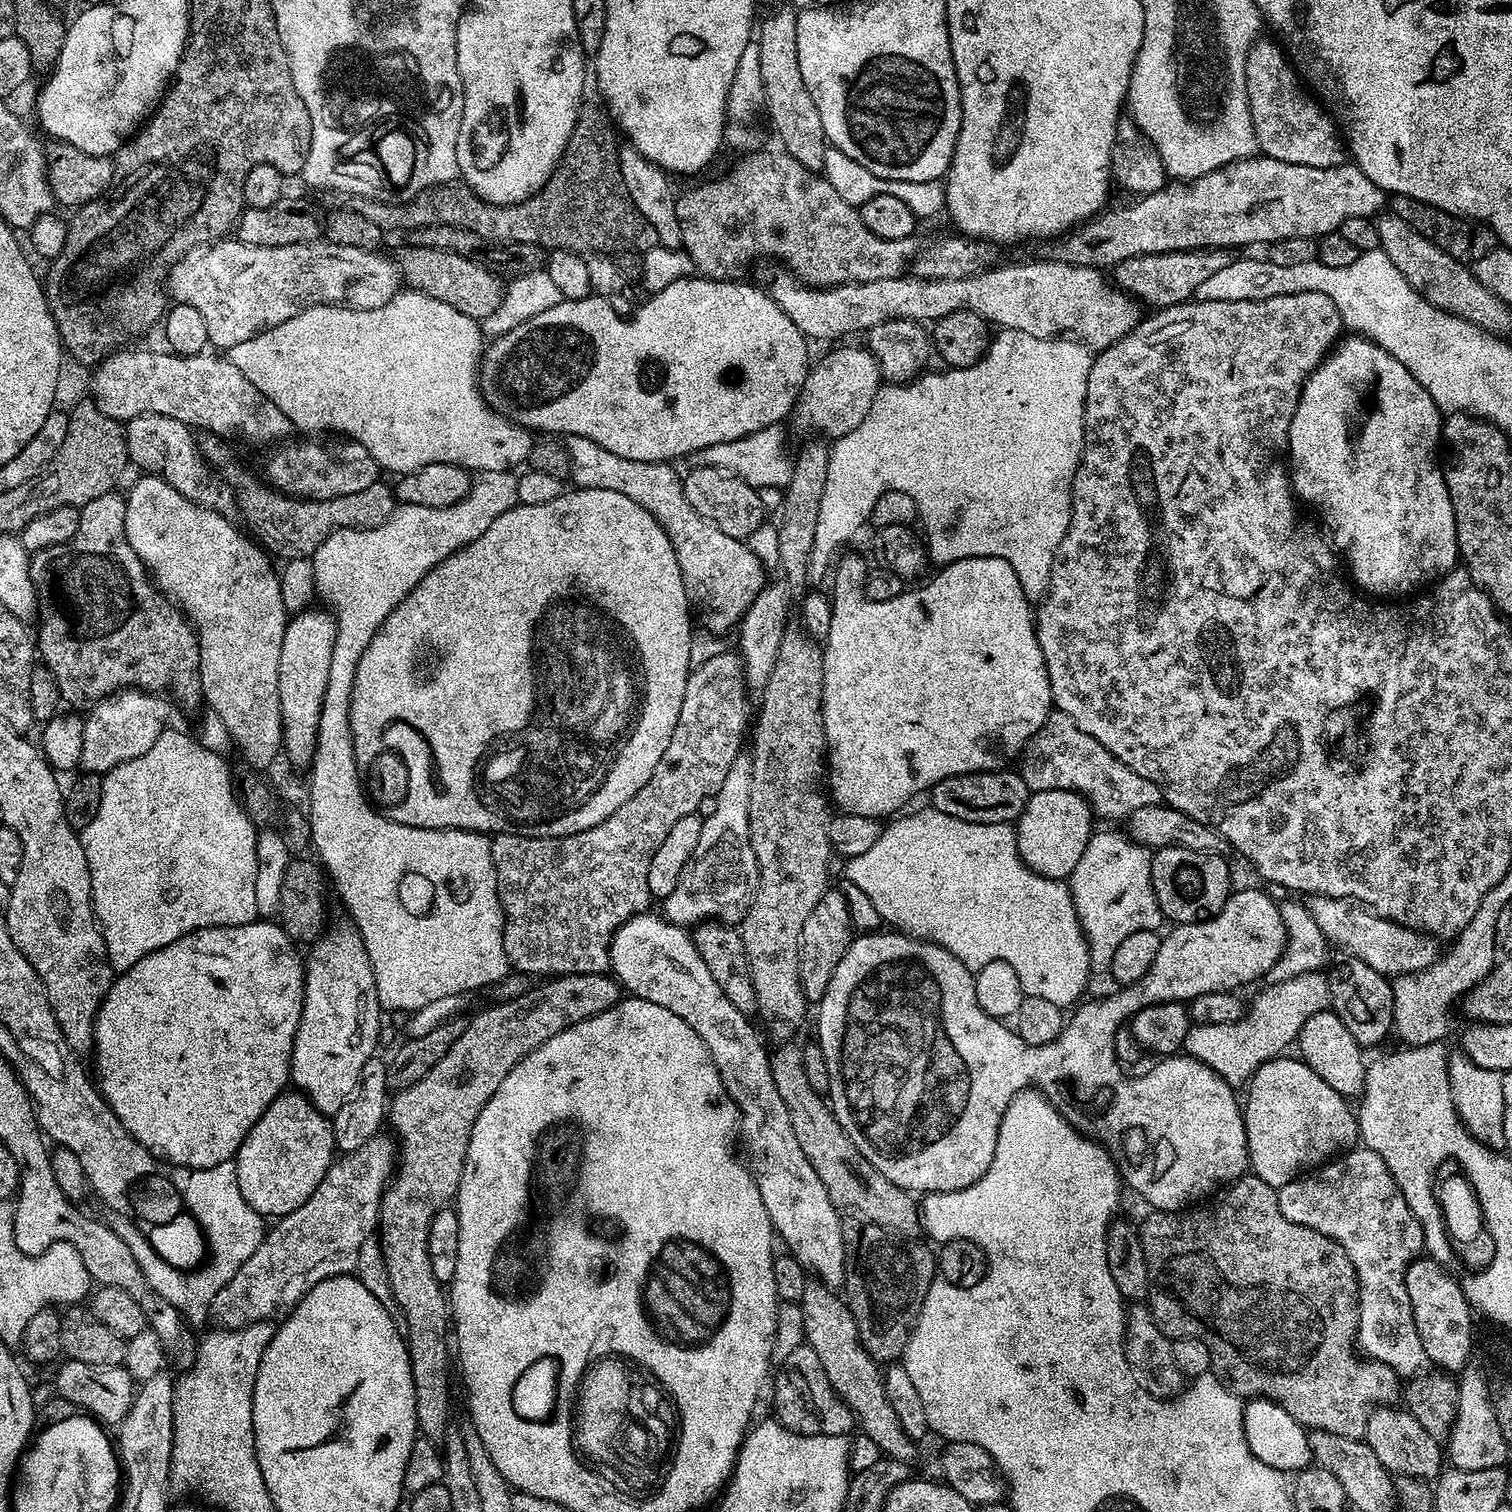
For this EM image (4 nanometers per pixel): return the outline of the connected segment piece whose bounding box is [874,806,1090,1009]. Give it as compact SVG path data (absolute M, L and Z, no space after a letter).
M925 806L921 812L911 812L897 815L891 822L885 823L878 842L874 842L874 846L880 848L880 852L892 852L892 844L896 844L896 852L900 852L900 856L896 856L896 860L900 860L900 864L904 864L904 868L896 868L896 876L900 876L900 880L896 880L896 884L904 884L904 888L900 888L900 892L904 892L904 896L912 896L912 904L908 904L908 908L879 908L875 915L888 923L885 925L903 932L905 936L917 936L920 940L931 940L932 943L950 950L950 954L954 954L958 958L958 962L962 962L970 969L980 969L986 966L989 960L994 959L1008 962L1014 968L1014 973L1018 974L1018 981L1021 982L1025 996L1046 998L1046 1002L1054 1002L1062 1009L1067 1009L1068 1004L1075 1005L1085 995L1083 992L1084 987L1088 984L1090 969L1088 967L1088 943L1084 937L1082 926L1078 922L1078 914L1074 910L1074 902L1067 883L1040 876L1024 865L1018 854L1016 830L1012 824L962 822L962 818L950 818L950 814L942 814L937 808L931 806Z

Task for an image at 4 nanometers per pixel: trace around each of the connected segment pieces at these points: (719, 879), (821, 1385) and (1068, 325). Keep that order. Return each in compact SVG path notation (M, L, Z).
M741 754L734 758L726 779L716 791L714 803L716 809L704 816L702 834L698 834L698 846L694 846L694 854L690 854L690 862L682 866L682 874L678 874L678 886L662 902L662 915L672 924L695 926L709 920L719 920L721 924L739 925L750 910L756 888L760 885L760 867L754 854L754 846L750 842L750 778L752 777L751 755Z
M807 1342L798 1346L798 1350L790 1354L790 1358L778 1365L771 1384L775 1419L790 1431L800 1432L802 1435L820 1433L847 1437L851 1428L854 1428L852 1411L840 1401L840 1395L830 1386L826 1370L822 1370L822 1362L818 1362L818 1354L814 1354Z
M1032 260L1029 264L1004 264L979 272L977 276L954 278L953 280L923 280L920 276L901 274L894 278L878 278L878 282L858 282L857 284L835 284L833 288L814 288L804 284L797 276L787 270L779 270L766 284L766 291L772 301L780 307L798 326L798 330L809 341L836 340L839 336L848 336L851 332L867 333L868 329L878 326L878 322L887 320L919 320L935 322L946 314L954 312L973 312L989 325L1000 328L1022 330L1034 338L1071 338L1085 344L1089 350L1103 350L1118 342L1136 327L1142 319L1141 305L1127 292L1104 281L1105 273L1099 268L1087 268L1081 264L1066 264L1061 260Z

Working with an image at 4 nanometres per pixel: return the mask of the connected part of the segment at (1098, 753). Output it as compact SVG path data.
M1053 710L1046 718L1046 722L1028 739L1028 745L1024 748L1022 755L1018 760L1018 771L1021 778L1026 782L1029 793L1041 792L1042 790L1070 790L1076 792L1079 796L1087 800L1088 805L1092 807L1093 813L1104 820L1124 820L1135 817L1138 810L1144 806L1154 806L1161 803L1160 788L1154 782L1142 778L1130 766L1126 766L1102 742L1090 738L1086 730L1082 730L1072 721L1066 713Z

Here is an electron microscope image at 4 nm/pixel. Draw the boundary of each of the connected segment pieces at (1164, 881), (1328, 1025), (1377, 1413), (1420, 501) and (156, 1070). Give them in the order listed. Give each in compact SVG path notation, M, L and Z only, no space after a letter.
M1168 845L1152 852L1152 885L1161 917L1173 925L1195 924L1201 918L1221 912L1233 887L1223 855L1202 850L1186 850Z
M1318 1010L1313 1016L1303 1017L1300 1034L1294 1041L1295 1047L1300 1047L1299 1059L1330 1086L1330 1090L1338 1090L1338 1094L1345 1098L1356 1098L1364 1091L1364 1064L1365 1053L1362 1051L1359 1042L1342 1026L1342 1018L1338 1018L1331 1010Z
M1377 1406L1373 1408L1368 1413L1368 1425L1363 1439L1367 1440L1370 1450L1374 1450L1378 1462L1382 1462L1382 1466L1386 1466L1386 1470L1397 1477L1432 1482L1442 1471L1441 1441L1430 1438L1430 1434L1426 1434L1426 1430L1422 1430L1422 1426L1418 1426L1418 1422L1414 1422L1410 1413L1399 1407Z
M1345 335L1325 356L1322 363L1305 378L1300 391L1300 401L1294 410L1294 418L1290 422L1290 430L1288 431L1286 456L1290 461L1292 491L1301 505L1309 504L1310 507L1320 511L1320 516L1324 519L1325 524L1323 527L1330 533L1331 543L1342 553L1350 576L1350 571L1352 571L1353 577L1351 576L1351 579L1357 589L1365 588L1365 590L1360 590L1365 593L1373 592L1373 594L1368 594L1376 598L1392 598L1395 592L1409 591L1408 593L1411 593L1457 567L1460 547L1456 541L1454 506L1450 502L1450 494L1446 490L1444 473L1438 463L1438 456L1436 460L1436 447L1439 449L1441 444L1442 413L1436 407L1434 398L1430 398L1430 394L1426 394L1426 390L1422 390L1422 386L1414 378L1414 374L1410 374L1410 370L1406 370L1406 366L1402 366L1402 362L1398 362L1398 358L1386 354L1386 350L1382 350L1374 341L1367 340L1364 336Z
M257 918L242 926L226 924L223 928L199 928L188 932L182 938L170 942L170 946L162 946L162 950L154 950L146 954L146 958L138 958L134 966L113 979L110 990L96 1011L96 1025L92 1035L94 1057L96 1056L95 1079L98 1081L101 1096L110 1106L110 1110L114 1110L118 1122L122 1122L128 1133L138 1142L142 1142L142 1146L146 1146L146 1150L157 1161L169 1160L176 1168L195 1170L218 1166L233 1159L248 1131L262 1118L270 1104L285 1091L292 1070L292 1043L304 1005L306 960L296 948L299 948L297 941L291 940L279 923L271 924L268 920Z

